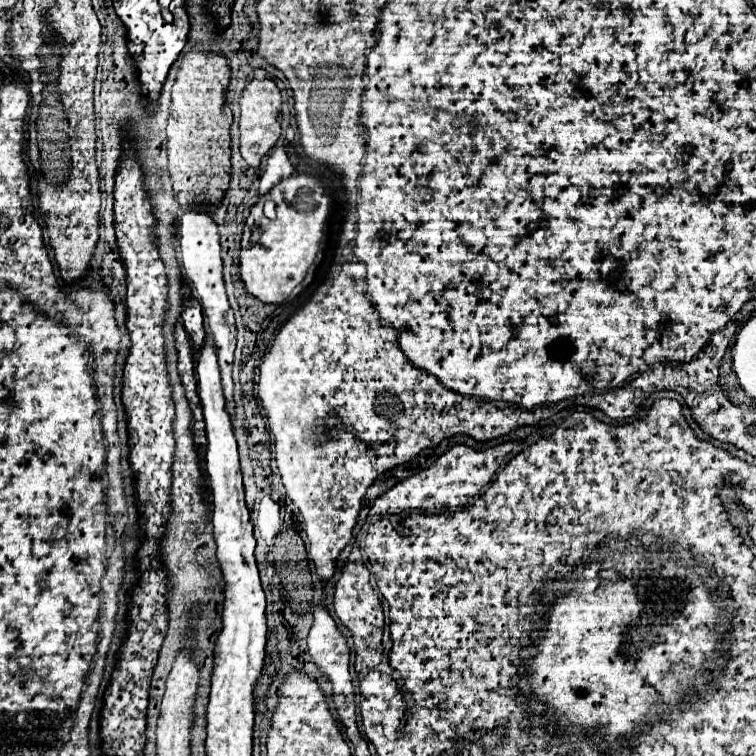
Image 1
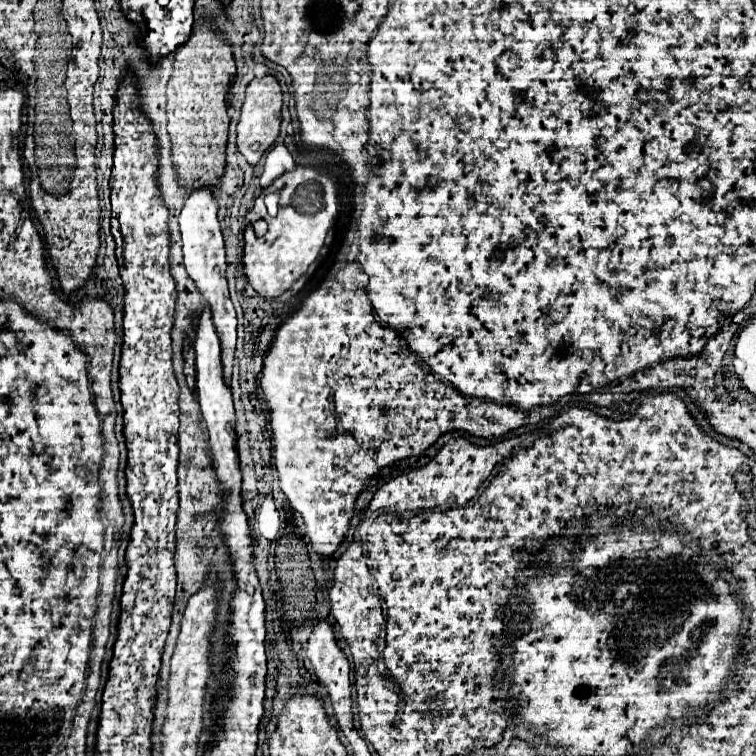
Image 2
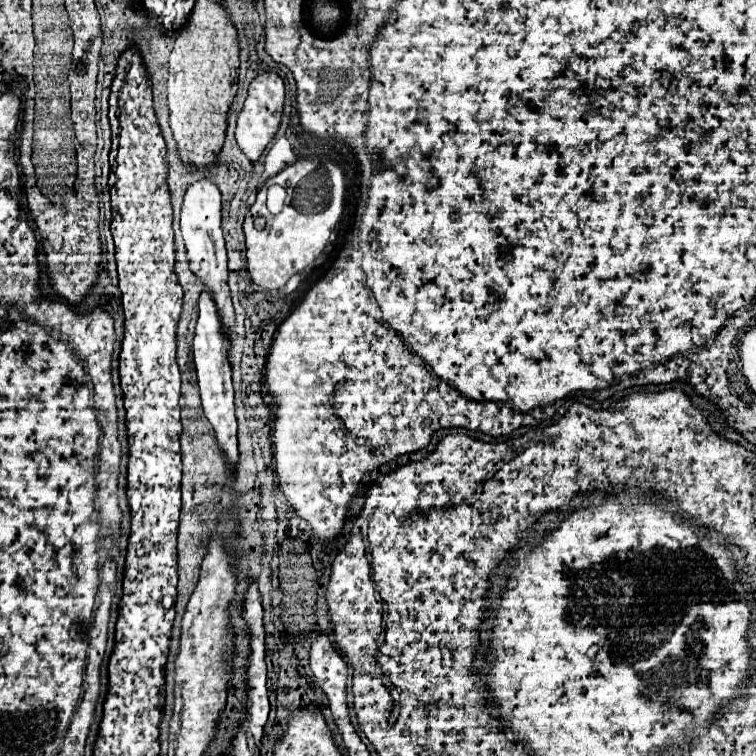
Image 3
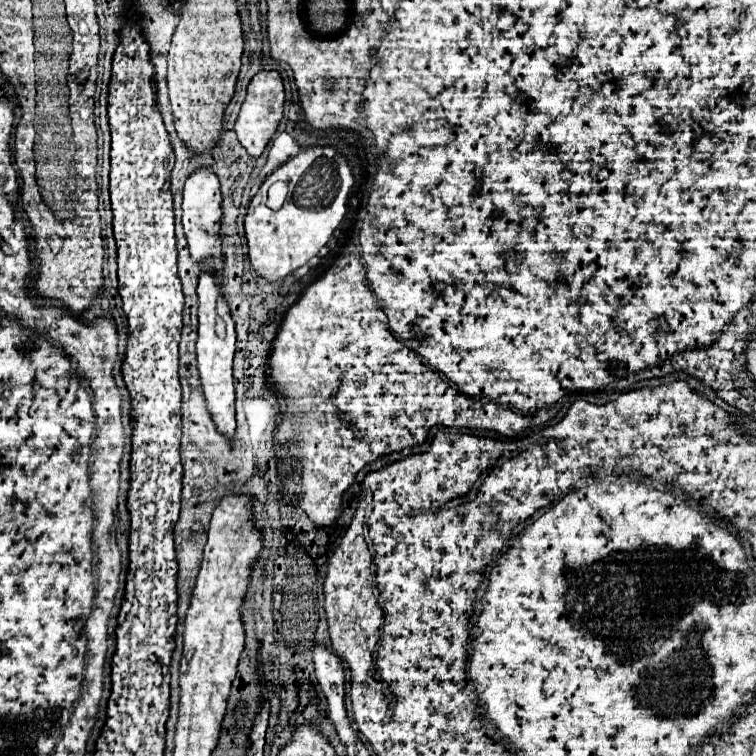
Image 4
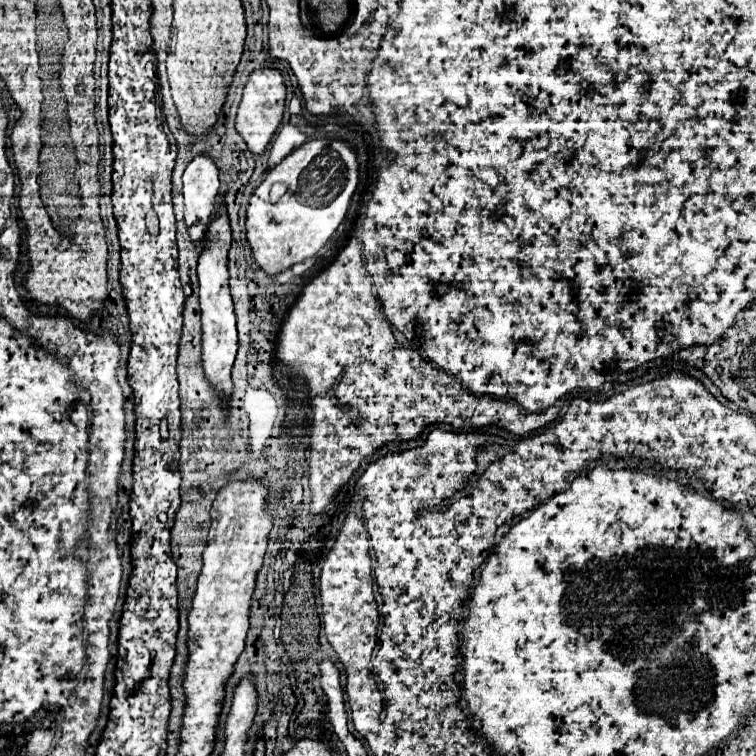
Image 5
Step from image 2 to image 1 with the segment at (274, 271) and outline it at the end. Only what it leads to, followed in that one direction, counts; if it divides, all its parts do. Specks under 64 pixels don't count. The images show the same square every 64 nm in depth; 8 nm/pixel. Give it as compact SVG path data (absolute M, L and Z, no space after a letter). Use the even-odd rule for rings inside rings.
M294 174L276 184L266 196L252 206L244 226L244 240L240 248L240 280L248 294L264 304L282 304L290 292L304 280L314 263L325 237L326 220L330 214L330 196L324 194L322 184L314 176ZM266 200L276 202L276 218L268 220L262 214ZM254 228L262 228L258 242L248 242Z

